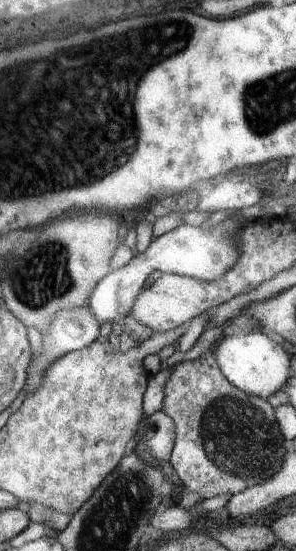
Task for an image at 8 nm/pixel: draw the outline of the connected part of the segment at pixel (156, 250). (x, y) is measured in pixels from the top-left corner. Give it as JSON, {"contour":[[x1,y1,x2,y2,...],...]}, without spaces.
{"contour":[[231,217,221,220,216,224,192,226,182,224,168,233,156,238,151,245,123,268,108,274,97,286,91,295,89,306,92,306,92,314,98,320,98,324,106,326,108,322,116,323,118,318,126,317,136,296,142,288,151,281,150,274,154,270,164,273,178,274,214,282,226,276,230,268,234,268,236,262,240,262,240,254,244,246,240,244,240,236,244,234,244,226,248,220,240,220,240,217]]}

